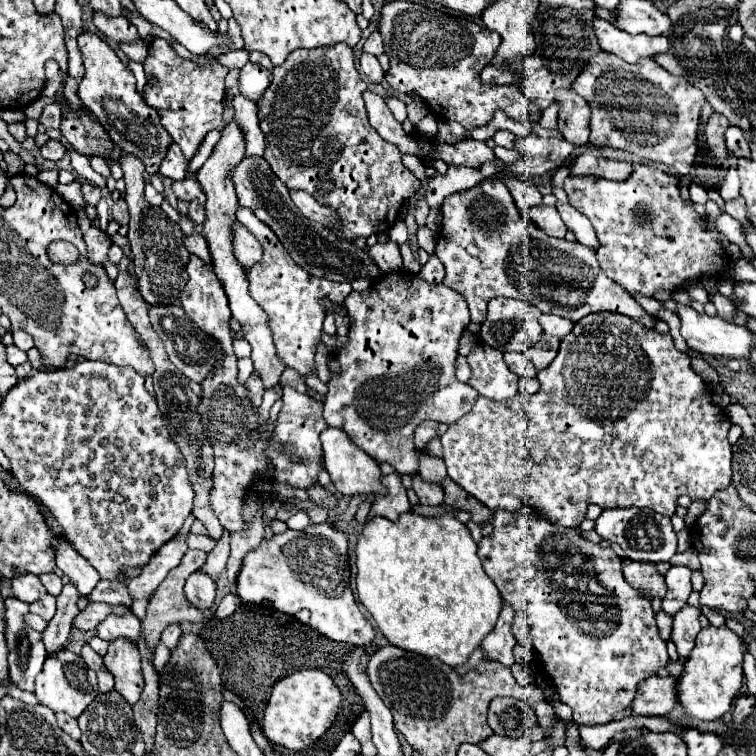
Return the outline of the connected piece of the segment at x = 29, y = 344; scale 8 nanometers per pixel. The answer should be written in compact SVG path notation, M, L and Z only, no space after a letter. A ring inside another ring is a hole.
M11 332L13 334L13 340L15 340L15 346L19 348L19 350L23 350L23 352L27 352L27 350L31 350L33 348L33 338L27 334L27 332Z

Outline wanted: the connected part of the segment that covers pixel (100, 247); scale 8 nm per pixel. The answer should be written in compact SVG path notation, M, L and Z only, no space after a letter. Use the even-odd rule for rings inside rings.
M83 208L77 210L77 216L79 216L79 228L85 236L85 244L87 244L87 258L93 262L93 264L99 264L99 266L105 266L107 262L107 252L111 248L111 242L105 238L103 230L99 228L93 228L93 222L85 216Z

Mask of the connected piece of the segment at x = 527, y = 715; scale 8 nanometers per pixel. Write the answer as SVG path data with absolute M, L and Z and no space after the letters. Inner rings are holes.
M495 698L489 704L489 726L495 734L507 738L527 736L537 726L535 710L515 698Z

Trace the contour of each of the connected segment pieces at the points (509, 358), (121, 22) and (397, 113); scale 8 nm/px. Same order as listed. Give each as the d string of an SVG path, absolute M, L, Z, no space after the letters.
M507 352L503 354L503 360L507 364L507 368L511 368L513 374L517 376L529 376L529 378L537 378L537 370L531 364L527 354L517 354L517 352Z
M95 14L93 22L101 34L105 34L109 40L115 40L117 44L133 44L141 40L137 28L127 18L105 18L103 14Z
M387 98L387 108L393 112L393 116L399 120L399 122L405 122L407 120L407 106L405 102L397 100L397 98Z

